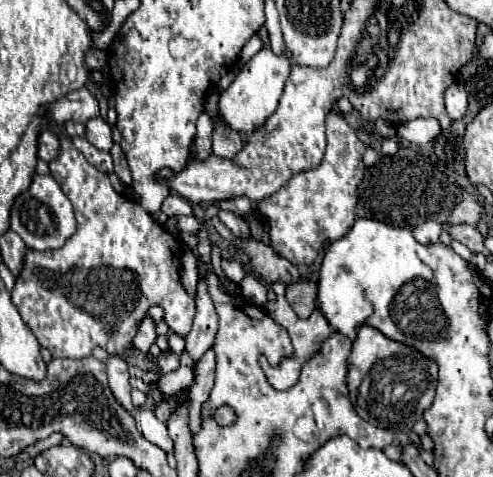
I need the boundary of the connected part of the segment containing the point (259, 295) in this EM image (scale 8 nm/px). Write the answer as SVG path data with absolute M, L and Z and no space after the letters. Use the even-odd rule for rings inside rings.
M246 275L240 283L240 289L242 289L242 295L248 303L256 305L256 307L264 307L266 305L266 293L268 293L268 287L264 285L264 281L256 275Z

